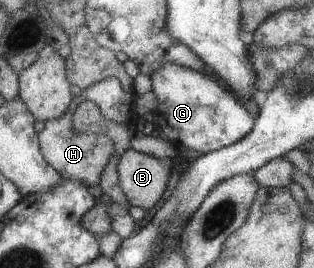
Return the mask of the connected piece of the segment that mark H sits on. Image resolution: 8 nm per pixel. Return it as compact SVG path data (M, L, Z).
M71 112L48 120L38 133L40 153L60 174L83 182L86 187L98 184L100 172L109 160L114 144L106 135L99 133L75 134L71 124Z

